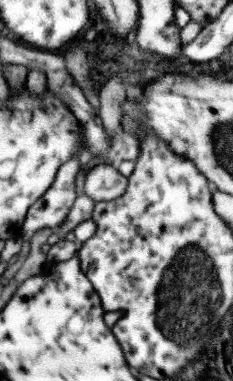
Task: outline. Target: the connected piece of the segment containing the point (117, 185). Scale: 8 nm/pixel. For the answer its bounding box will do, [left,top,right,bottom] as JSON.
[82,164,126,202]

